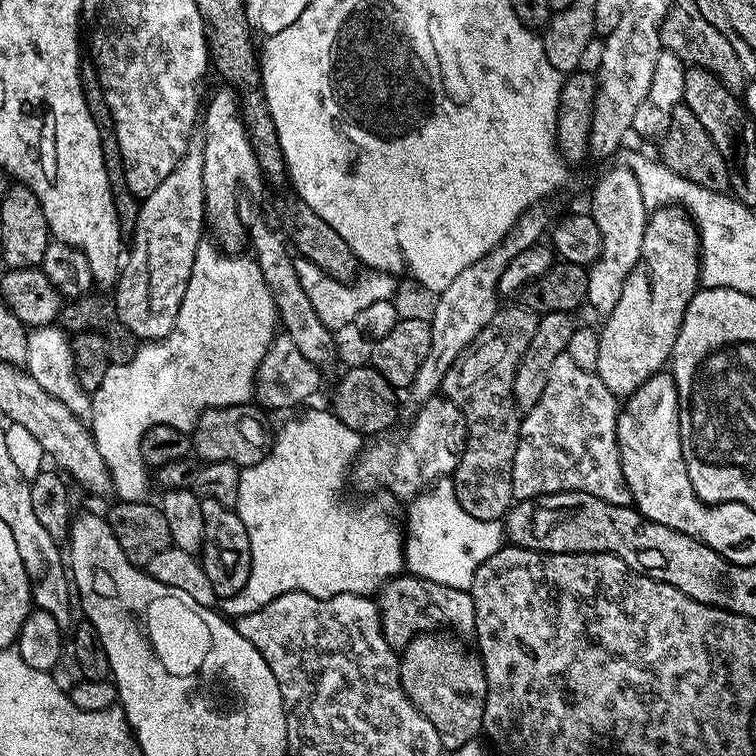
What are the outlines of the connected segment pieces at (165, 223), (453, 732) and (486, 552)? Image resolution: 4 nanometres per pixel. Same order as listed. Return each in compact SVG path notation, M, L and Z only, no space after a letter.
M193 131L192 136L188 139L186 152L182 154L182 158L178 162L178 166L174 166L174 170L170 170L170 175L162 182L162 186L158 186L158 190L154 190L149 196L143 197L140 200L140 213L138 214L138 222L134 234L130 237L130 244L132 249L127 249L126 259L123 261L120 270L120 279L116 282L114 289L114 305L116 311L116 319L124 324L126 330L132 332L137 341L144 342L144 340L152 340L148 342L158 342L166 334L172 332L174 322L178 318L178 306L182 306L182 294L186 294L186 286L190 282L190 270L194 270L194 258L198 246L202 243L202 236L200 231L205 231L206 228L206 213L204 210L204 183L202 182L202 158L204 157L204 134L203 131Z
M444 632L419 633L399 653L400 681L415 708L430 718L444 750L473 743L484 727L486 682L484 666L464 653L459 639Z
M443 478L407 501L406 568L423 580L451 588L471 589L474 574L482 562L505 547L506 533L500 520L479 520L462 510L451 479Z

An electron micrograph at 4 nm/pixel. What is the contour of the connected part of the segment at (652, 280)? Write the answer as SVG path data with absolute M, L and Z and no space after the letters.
M676 206L657 208L648 217L648 225L642 234L642 254L622 286L622 298L618 298L614 310L603 317L598 328L598 366L596 376L617 398L627 398L646 378L661 371L672 359L672 346L682 324L684 311L700 284L700 258L698 233L691 219Z

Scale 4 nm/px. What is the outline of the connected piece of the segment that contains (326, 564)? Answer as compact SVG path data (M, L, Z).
M312 408L309 412L302 413L297 420L290 421L277 436L275 433L274 439L271 441L268 450L268 455L265 456L262 462L258 462L249 468L241 468L240 481L238 482L238 502L236 503L234 510L242 518L242 526L246 526L246 534L250 538L253 573L260 575L261 572L262 575L268 576L268 593L252 592L249 591L248 588L243 588L242 590L238 590L238 594L223 597L222 604L224 604L224 608L222 607L222 612L225 617L239 618L246 614L250 614L254 610L266 606L269 600L278 598L287 592L305 592L314 598L322 598L323 600L330 598L331 596L346 594L348 592L348 572L344 572L344 548L348 548L348 516L346 510L349 505L344 502L340 504L339 498L336 497L336 491L343 486L344 479L346 479L347 476L349 479L350 469L354 464L354 458L359 456L361 447L362 437L360 433L346 427L332 411L324 409L323 412L320 408Z

